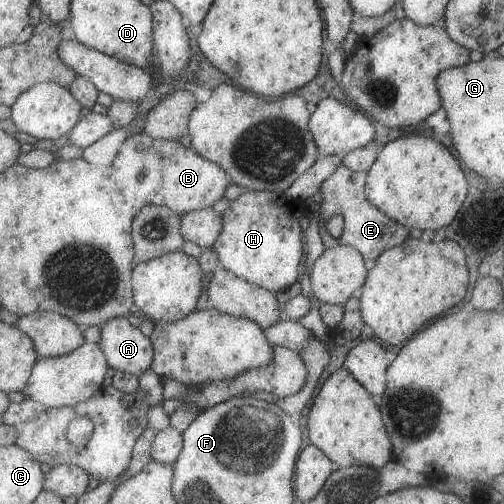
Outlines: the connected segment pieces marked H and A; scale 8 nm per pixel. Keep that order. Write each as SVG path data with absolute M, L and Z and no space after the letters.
M248 189L229 204L230 207L222 213L223 230L213 246L220 254L221 264L237 276L275 293L285 289L295 290L303 269L303 254L306 253L306 244L303 242L304 228L301 228L301 224L299 224L299 217L305 217L305 211L300 201L292 198L286 192L274 194L270 191Z
M117 317L101 326L102 340L99 342L106 352L110 366L116 371L141 376L154 363L154 344L150 336L145 336L139 327L133 326L126 317Z

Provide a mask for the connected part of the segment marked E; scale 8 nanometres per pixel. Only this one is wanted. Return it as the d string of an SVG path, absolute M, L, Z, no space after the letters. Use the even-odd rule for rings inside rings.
M343 164L329 180L322 184L323 202L319 216L319 234L327 250L339 245L353 245L359 249L359 252L363 253L367 260L377 260L383 252L398 247L409 238L409 228L404 224L399 224L399 221L393 220L390 216L387 216L387 213L371 204L366 193L367 181L368 172L354 171ZM335 214L341 214L345 220L343 233L338 238L332 236L331 232L327 230L327 222Z

